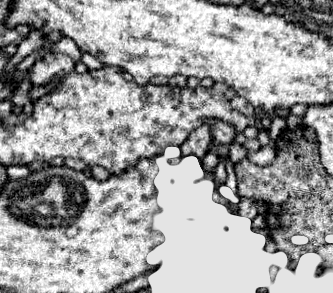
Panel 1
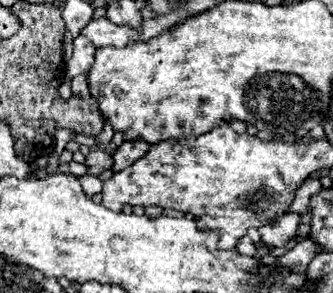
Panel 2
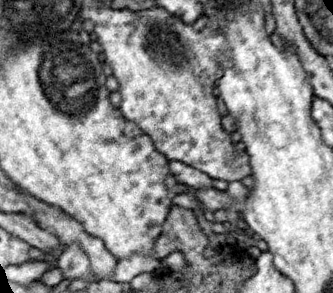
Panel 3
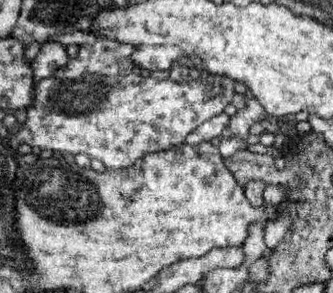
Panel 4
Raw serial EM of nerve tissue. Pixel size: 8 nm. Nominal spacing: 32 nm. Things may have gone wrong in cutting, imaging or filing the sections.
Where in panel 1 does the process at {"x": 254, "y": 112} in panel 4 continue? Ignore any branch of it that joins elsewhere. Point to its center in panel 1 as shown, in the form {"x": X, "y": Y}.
{"x": 222, "y": 133}

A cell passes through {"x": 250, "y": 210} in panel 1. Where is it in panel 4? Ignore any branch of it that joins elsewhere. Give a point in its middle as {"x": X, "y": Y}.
{"x": 254, "y": 191}

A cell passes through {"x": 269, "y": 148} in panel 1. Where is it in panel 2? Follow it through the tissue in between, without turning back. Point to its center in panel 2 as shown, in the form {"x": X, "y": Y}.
{"x": 61, "y": 136}

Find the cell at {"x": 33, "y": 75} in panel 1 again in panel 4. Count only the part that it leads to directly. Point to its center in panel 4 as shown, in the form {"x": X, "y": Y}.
{"x": 52, "y": 56}

